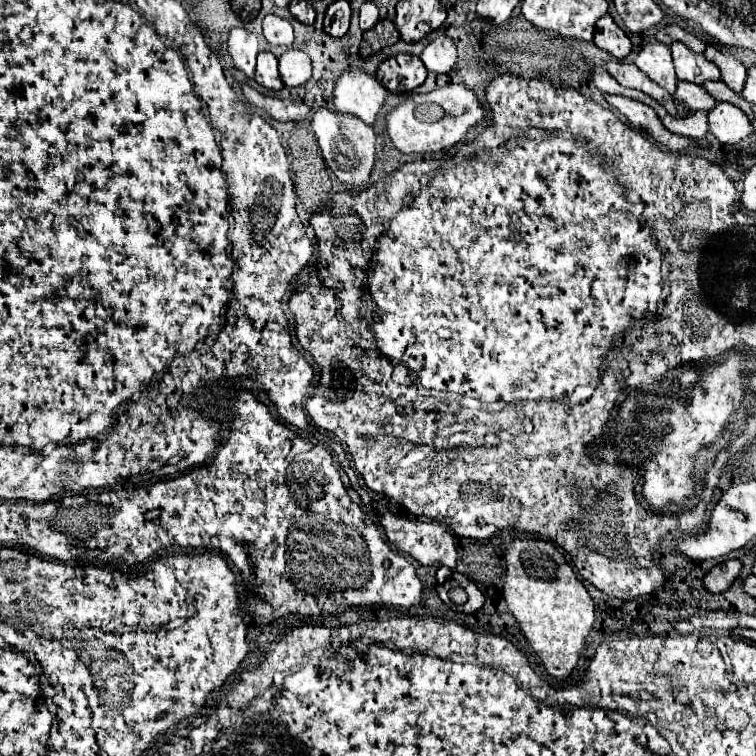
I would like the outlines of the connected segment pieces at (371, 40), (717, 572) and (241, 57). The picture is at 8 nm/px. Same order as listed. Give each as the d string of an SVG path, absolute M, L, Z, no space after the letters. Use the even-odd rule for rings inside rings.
M381 19L375 27L363 33L361 41L361 57L369 57L373 51L385 49L399 41L399 31L391 19Z
M737 559L723 561L723 563L715 565L713 569L709 569L709 573L703 577L703 587L711 593L723 593L731 587L731 583L739 575L739 571L741 571L741 563Z
M233 27L229 31L229 55L233 57L235 65L247 77L253 77L253 73L255 73L257 53L259 53L259 43L251 31L247 31L243 27Z

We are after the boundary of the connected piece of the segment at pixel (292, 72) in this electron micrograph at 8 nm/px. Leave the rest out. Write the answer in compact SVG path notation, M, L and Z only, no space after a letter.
M289 49L279 57L279 71L285 85L303 85L311 77L311 59L299 49Z

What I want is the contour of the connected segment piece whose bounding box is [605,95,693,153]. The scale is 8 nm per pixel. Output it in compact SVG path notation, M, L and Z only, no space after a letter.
M605 95L605 101L607 101L613 109L617 109L621 115L625 115L627 121L629 121L633 127L637 127L637 129L641 129L645 135L653 137L661 147L679 153L679 151L687 151L687 149L693 145L691 139L687 139L687 137L683 137L683 135L669 133L669 131L663 127L663 123L661 123L661 119L657 117L657 113L655 113L651 107L647 107L645 103L635 101L635 99L629 99L629 97L621 97L621 95Z

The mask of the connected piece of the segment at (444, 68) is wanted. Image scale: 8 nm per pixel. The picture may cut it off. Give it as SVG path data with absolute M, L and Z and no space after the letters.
M447 35L435 37L429 45L425 45L421 61L433 73L449 73L457 61L457 49L453 39L449 39Z

